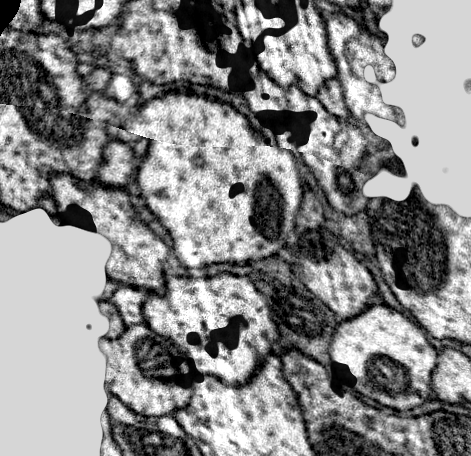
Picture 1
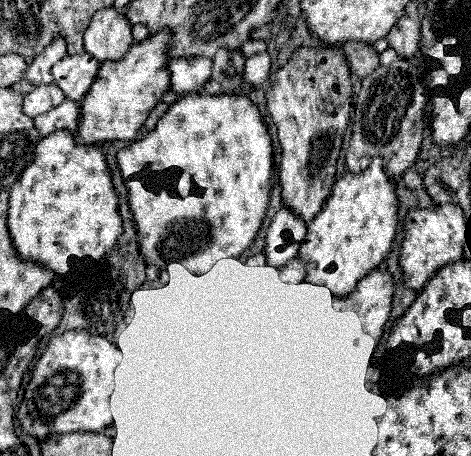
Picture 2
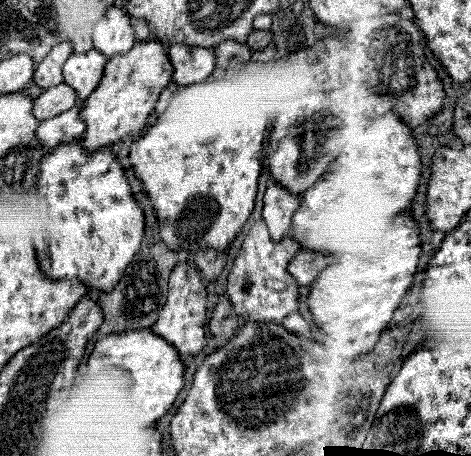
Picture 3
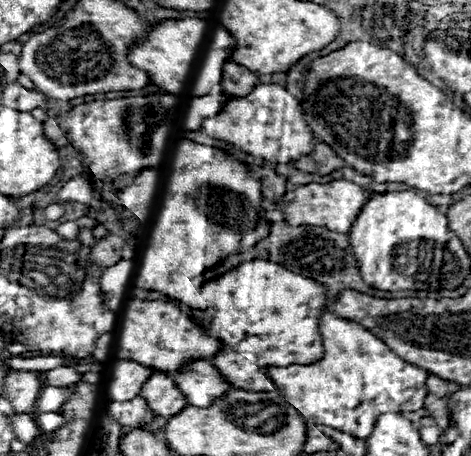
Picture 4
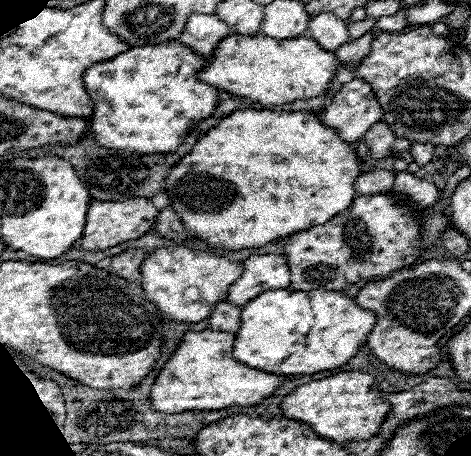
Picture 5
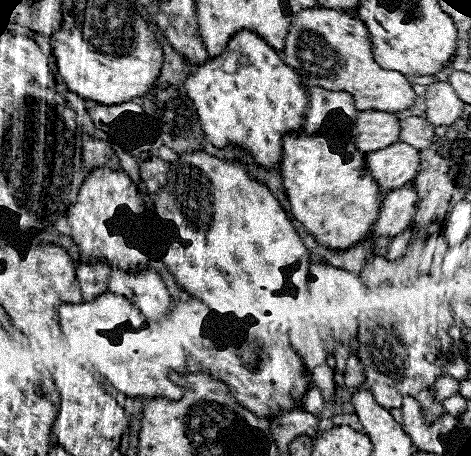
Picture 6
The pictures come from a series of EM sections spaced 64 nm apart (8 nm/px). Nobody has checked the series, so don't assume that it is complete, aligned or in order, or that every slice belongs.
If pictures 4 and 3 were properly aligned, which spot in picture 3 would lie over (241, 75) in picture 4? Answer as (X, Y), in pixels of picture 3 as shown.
(303, 276)

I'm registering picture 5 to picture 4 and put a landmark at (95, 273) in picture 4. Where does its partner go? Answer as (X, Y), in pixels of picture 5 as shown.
(386, 116)

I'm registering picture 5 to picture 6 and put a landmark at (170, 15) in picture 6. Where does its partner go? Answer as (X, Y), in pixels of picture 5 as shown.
(22, 130)

